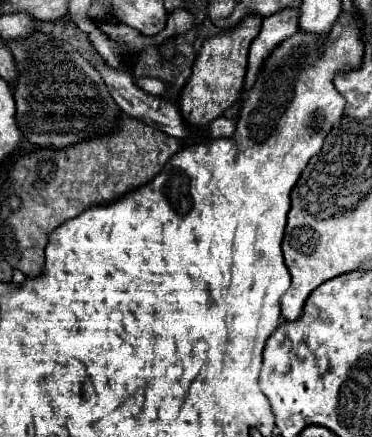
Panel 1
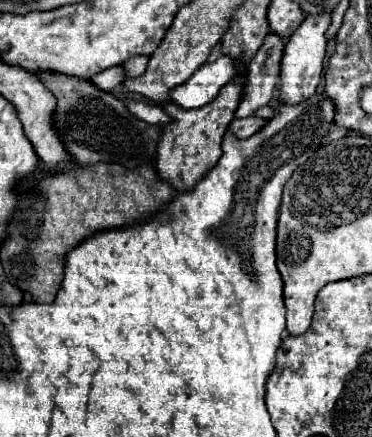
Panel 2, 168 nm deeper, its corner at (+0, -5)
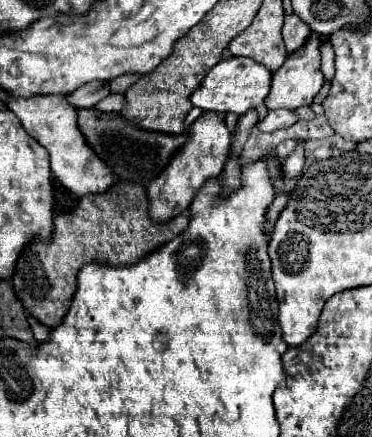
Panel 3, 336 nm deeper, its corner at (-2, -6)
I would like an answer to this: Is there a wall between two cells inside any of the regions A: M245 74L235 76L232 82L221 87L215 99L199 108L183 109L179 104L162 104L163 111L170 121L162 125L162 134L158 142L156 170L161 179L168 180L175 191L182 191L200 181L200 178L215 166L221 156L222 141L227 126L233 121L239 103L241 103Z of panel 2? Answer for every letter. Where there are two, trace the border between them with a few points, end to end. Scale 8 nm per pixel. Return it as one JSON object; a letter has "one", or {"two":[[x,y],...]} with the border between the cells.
{"A":"one"}

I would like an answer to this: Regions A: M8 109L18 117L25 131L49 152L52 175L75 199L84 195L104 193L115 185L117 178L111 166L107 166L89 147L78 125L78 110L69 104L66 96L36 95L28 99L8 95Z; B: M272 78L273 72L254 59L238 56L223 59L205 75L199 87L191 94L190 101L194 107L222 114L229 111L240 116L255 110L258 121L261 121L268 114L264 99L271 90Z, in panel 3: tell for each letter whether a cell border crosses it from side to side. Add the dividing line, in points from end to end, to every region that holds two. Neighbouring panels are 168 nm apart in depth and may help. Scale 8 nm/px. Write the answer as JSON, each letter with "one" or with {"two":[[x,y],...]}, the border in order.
{"A":"one","B":"one"}

